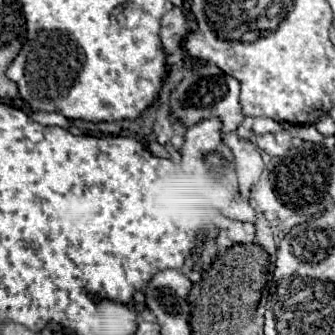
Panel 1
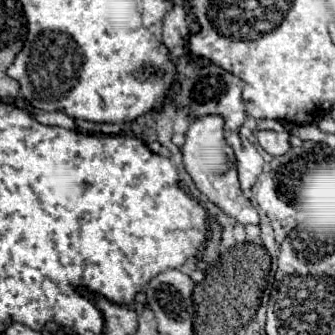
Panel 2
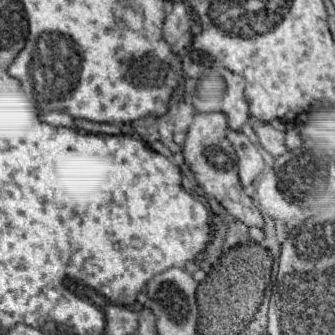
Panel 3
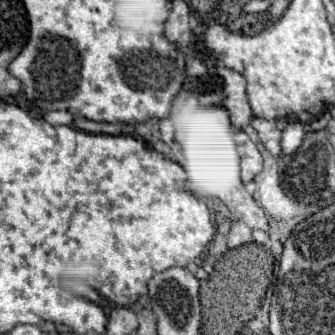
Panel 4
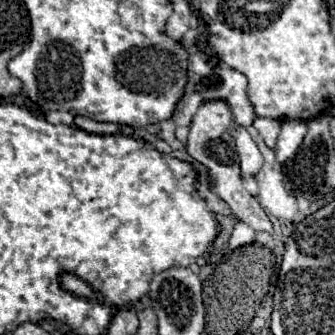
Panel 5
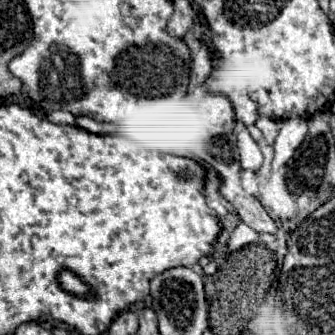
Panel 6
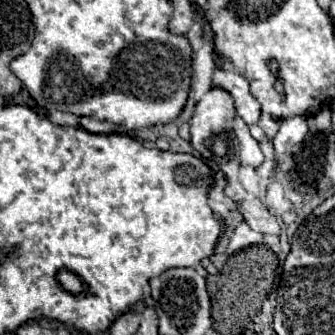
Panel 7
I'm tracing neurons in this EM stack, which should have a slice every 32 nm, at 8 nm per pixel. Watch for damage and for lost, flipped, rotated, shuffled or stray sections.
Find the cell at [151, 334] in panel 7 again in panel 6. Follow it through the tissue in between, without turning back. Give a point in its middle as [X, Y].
[148, 334]

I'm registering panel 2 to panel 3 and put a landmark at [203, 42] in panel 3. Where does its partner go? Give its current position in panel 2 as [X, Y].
[203, 42]

